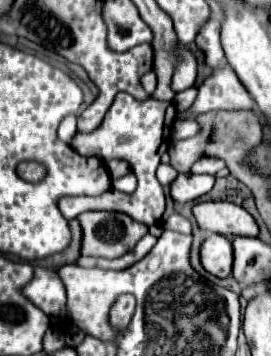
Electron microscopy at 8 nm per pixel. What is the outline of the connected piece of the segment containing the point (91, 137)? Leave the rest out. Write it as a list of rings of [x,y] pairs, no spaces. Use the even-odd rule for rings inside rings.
[[[119,92],[105,120],[101,122],[101,128],[91,134],[75,134],[71,146],[81,156],[97,156],[105,162],[113,158],[127,160],[133,174],[137,176],[137,188],[133,194],[109,190],[99,196],[62,197],[58,202],[61,214],[67,220],[71,220],[87,210],[113,210],[113,212],[125,212],[127,216],[137,218],[139,222],[147,226],[157,224],[165,210],[165,194],[163,194],[159,180],[155,178],[155,170],[159,166],[159,158],[167,152],[169,132],[171,132],[171,124],[175,118],[177,118],[177,108],[173,106],[173,102],[161,102],[161,100],[155,100],[153,96],[145,100],[137,100],[127,92]]]

